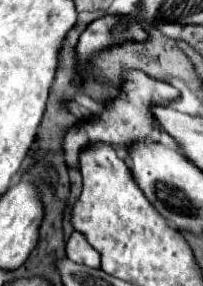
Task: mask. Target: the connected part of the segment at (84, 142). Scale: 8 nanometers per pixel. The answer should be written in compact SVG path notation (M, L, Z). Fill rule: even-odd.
M125 71L123 73L125 77L125 85L123 85L123 93L127 95L125 99L121 97L115 97L111 103L107 103L105 111L101 115L97 115L93 121L85 123L79 133L73 133L69 131L65 141L63 141L63 147L65 147L65 161L71 169L77 169L77 163L79 163L79 153L91 143L107 143L107 145L119 145L119 147L125 147L129 149L131 145L139 143L139 141L149 141L151 139L151 133L153 131L161 131L159 129L159 123L155 121L155 115L153 115L153 105L155 105L155 95L157 95L157 105L165 105L165 103L171 103L175 99L181 97L181 91L175 89L173 85L167 85L167 83L161 83L161 81L155 81L153 77L147 77L143 73L137 73L137 71Z

